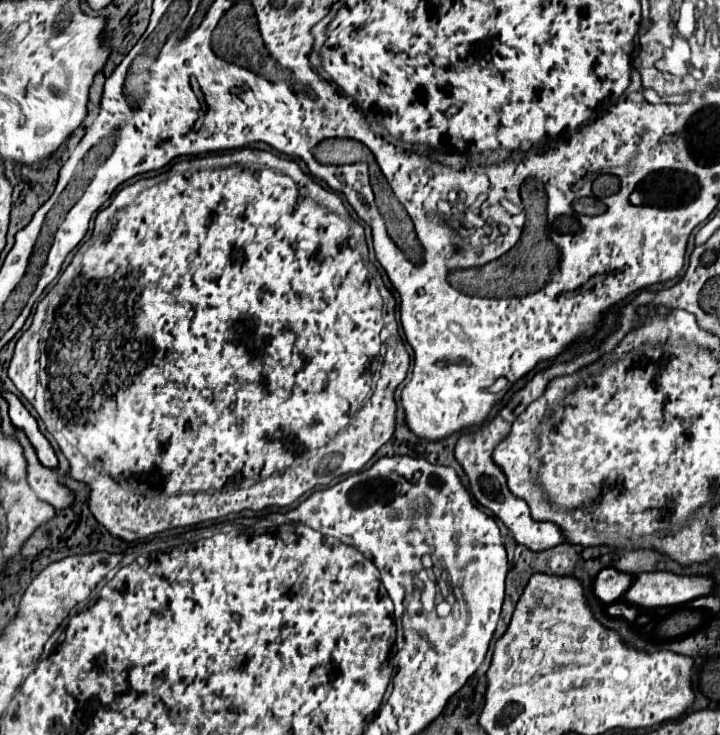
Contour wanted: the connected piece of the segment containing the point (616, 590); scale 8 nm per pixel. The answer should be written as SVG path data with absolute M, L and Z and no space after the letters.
M604 568L596 574L592 582L592 594L600 604L612 604L622 596L624 590L628 590L632 580L634 576L622 574L614 568Z

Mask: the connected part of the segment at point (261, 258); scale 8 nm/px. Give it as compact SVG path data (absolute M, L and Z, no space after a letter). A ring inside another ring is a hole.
M242 148L242 150L234 150L234 152L210 154L210 156L192 158L192 160L174 164L170 170L166 170L166 172L154 176L154 178L144 178L144 180L138 180L136 184L124 186L116 194L112 204L98 212L96 226L94 226L94 232L92 232L90 240L82 244L73 257L70 266L60 274L56 286L51 288L45 298L39 301L30 328L16 342L16 348L14 348L14 354L12 354L12 360L10 360L10 368L8 368L8 376L14 382L14 386L22 392L22 396L34 406L34 410L40 414L40 418L46 422L46 430L54 436L54 440L58 442L62 454L68 458L68 462L70 462L70 478L88 484L88 488L90 488L88 508L94 514L94 518L114 538L120 538L124 542L136 542L136 540L142 540L142 538L146 538L150 534L158 534L158 532L164 532L164 530L170 530L170 528L178 528L178 526L194 526L194 524L200 524L200 522L206 522L206 520L216 520L216 518L222 518L222 516L228 516L228 514L236 514L236 512L242 512L242 510L254 510L256 512L256 510L264 510L268 506L286 508L286 506L294 504L302 494L306 494L312 488L328 486L328 484L332 484L334 478L340 478L344 474L360 472L366 466L366 462L392 438L394 426L396 426L394 390L398 388L398 384L408 374L410 356L406 352L404 342L402 342L402 338L398 334L398 324L394 320L394 298L390 296L390 292L386 292L386 288L382 284L378 288L376 278L374 278L374 274L372 274L372 270L370 270L370 266L366 262L369 259L368 256L369 251L365 241L364 227L350 216L350 212L346 209L340 197L332 190L322 188L320 184L316 184L310 176L306 176L294 160L290 160L290 158L281 154L264 152L264 150ZM148 188L160 188L162 192L148 192L148 198L146 198L146 190ZM50 326L56 328L54 330L56 336L50 334L52 332ZM46 408L48 408L50 416L56 416L56 422L54 422L54 418L48 416Z

